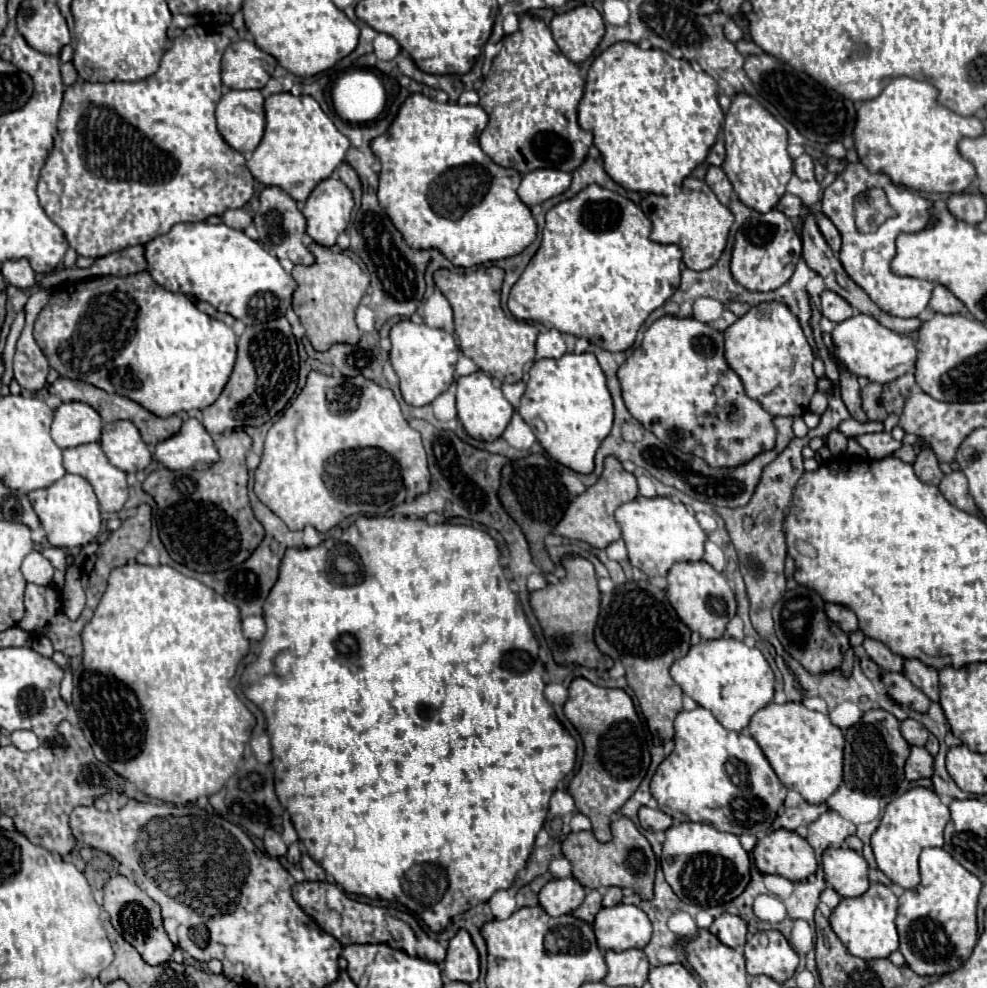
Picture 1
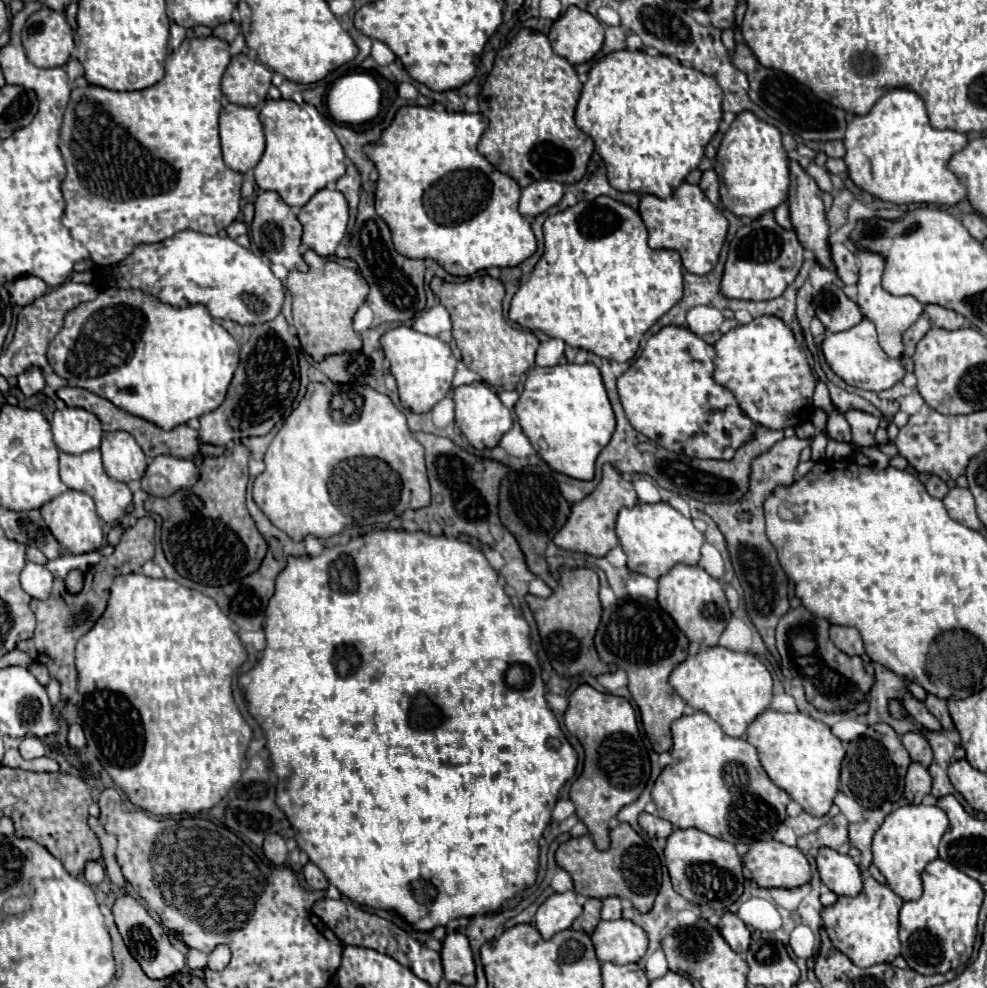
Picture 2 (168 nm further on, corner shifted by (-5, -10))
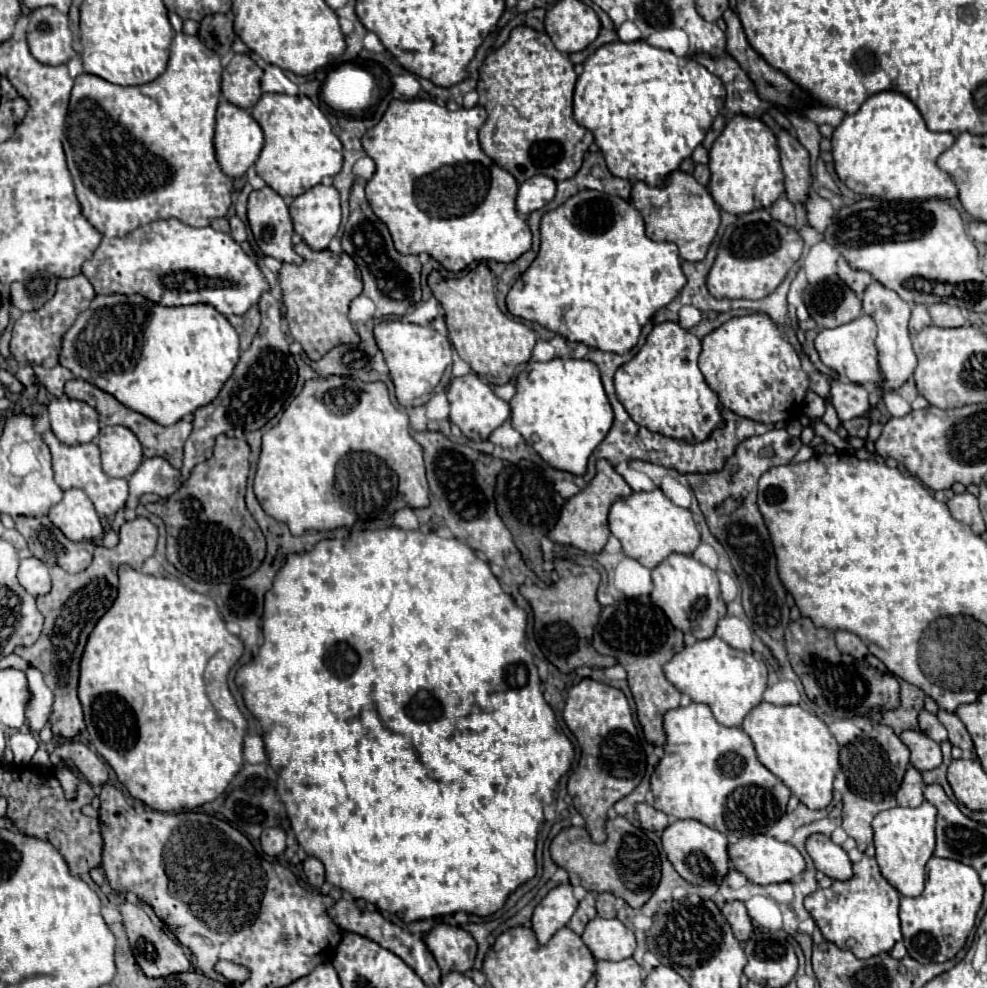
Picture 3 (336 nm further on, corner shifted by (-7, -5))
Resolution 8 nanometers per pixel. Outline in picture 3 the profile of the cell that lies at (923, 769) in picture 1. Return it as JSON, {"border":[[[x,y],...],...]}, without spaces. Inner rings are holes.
{"border":[[[908,767],[904,781],[896,793],[898,805],[900,807],[918,807],[920,803],[924,803],[924,781],[922,781],[922,773],[916,767]]]}

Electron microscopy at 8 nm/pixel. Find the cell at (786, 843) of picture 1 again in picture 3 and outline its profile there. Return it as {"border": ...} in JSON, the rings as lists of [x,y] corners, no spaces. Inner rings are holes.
{"border":[[[748,835],[742,837],[738,843],[728,847],[730,859],[734,863],[734,867],[744,873],[752,883],[758,885],[770,885],[770,883],[784,883],[784,881],[796,881],[800,879],[800,875],[806,869],[804,857],[800,855],[800,851],[790,845],[790,843],[782,843],[770,835]]]}

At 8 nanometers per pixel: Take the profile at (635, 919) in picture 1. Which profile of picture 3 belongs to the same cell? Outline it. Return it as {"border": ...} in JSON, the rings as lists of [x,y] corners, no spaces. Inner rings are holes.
{"border":[[[602,917],[592,919],[586,925],[582,939],[596,959],[606,961],[628,959],[636,949],[634,931],[628,929],[618,919],[602,919]]]}

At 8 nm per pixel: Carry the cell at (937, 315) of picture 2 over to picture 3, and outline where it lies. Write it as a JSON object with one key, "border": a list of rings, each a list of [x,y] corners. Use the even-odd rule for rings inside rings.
{"border":[[[938,303],[938,305],[930,305],[928,311],[932,315],[932,323],[938,327],[962,327],[962,325],[966,325],[966,319],[958,307]]]}

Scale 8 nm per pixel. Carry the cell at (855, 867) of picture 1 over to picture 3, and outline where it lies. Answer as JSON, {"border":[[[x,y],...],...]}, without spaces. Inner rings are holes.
{"border":[[[812,835],[806,841],[806,851],[812,857],[816,869],[822,871],[826,877],[834,881],[852,879],[852,861],[848,853],[840,845],[832,843],[830,837]]]}

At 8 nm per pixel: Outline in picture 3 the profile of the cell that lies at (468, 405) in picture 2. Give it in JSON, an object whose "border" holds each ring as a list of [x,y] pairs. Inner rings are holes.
{"border":[[[476,373],[456,377],[456,379],[452,379],[452,383],[446,389],[446,395],[450,401],[450,421],[454,425],[458,425],[458,429],[462,431],[464,437],[468,437],[472,441],[486,441],[492,435],[492,431],[496,431],[502,423],[506,423],[510,419],[510,405],[506,401],[510,401],[514,397],[514,393],[516,393],[514,383],[498,385],[492,391],[490,385],[484,383]]]}

